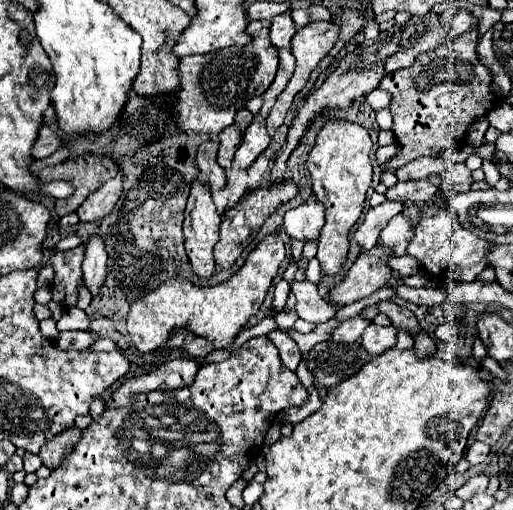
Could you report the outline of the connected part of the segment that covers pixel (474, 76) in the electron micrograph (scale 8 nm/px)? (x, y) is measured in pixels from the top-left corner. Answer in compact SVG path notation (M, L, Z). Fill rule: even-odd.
M473 28L463 36L455 36L455 40L445 40L435 52L417 56L411 68L387 74L381 80L379 88L393 96L389 106L393 114L393 134L401 146L389 160L391 168L397 170L419 156L435 158L445 150L461 146L469 124L497 106L497 96L491 86L493 76L477 56L477 34L477 28Z

